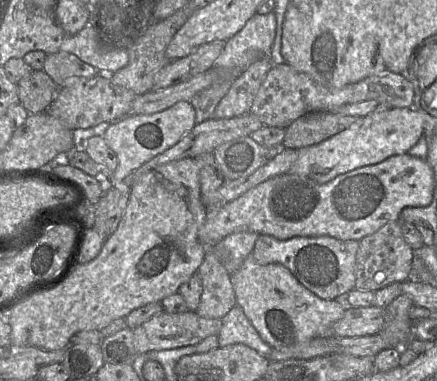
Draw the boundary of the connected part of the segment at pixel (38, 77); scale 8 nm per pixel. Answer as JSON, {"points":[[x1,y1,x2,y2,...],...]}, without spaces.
{"points":[[33,70,17,86,19,102,29,114,47,111,58,91,58,86,44,70]]}

